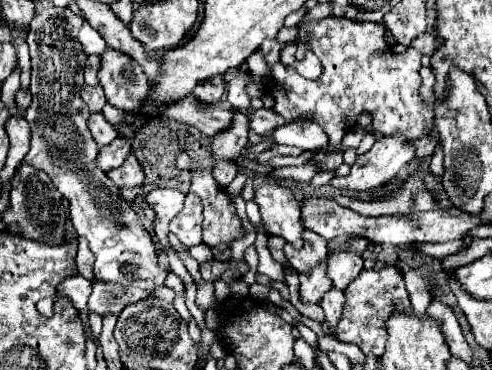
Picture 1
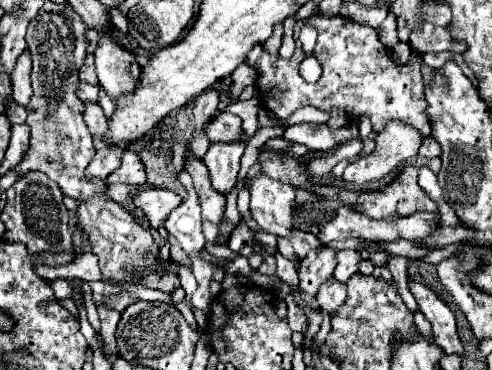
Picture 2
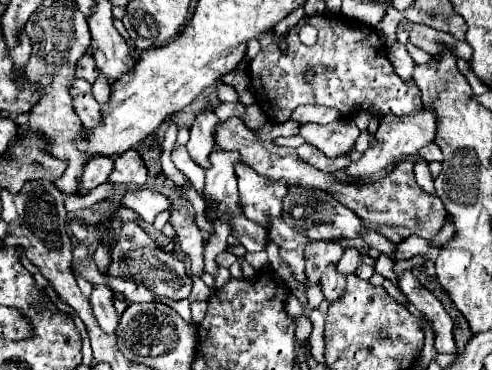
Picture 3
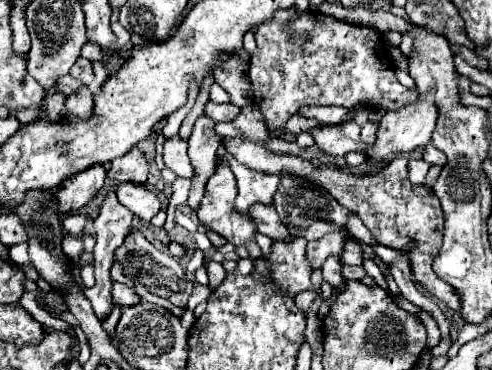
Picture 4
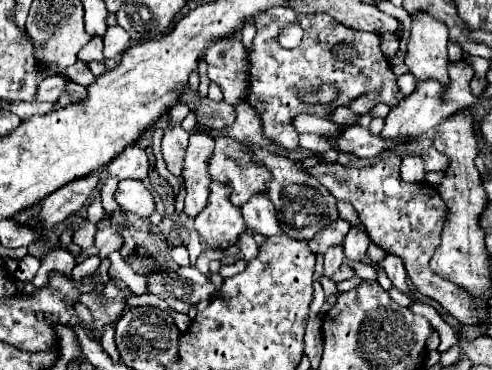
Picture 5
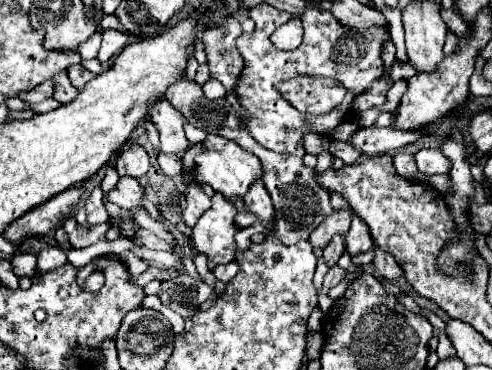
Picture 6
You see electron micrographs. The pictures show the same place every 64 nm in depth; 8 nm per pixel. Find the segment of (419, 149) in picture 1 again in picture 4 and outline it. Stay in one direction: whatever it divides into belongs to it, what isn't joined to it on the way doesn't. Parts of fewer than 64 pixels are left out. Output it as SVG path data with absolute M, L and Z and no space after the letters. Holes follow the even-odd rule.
M428 144L428 146L424 148L424 160L426 160L428 164L444 166L444 154L442 154L440 150L436 150L436 148L432 148L432 144Z

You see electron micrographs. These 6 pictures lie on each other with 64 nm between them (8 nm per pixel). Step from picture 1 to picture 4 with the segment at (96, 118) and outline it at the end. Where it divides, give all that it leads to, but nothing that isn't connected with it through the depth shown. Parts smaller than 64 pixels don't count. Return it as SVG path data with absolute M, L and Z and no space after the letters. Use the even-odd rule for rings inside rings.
M86 86L80 88L76 94L66 98L66 110L72 112L74 116L82 118L82 120L90 120L92 118L92 114L94 114L92 108L94 108L94 96Z

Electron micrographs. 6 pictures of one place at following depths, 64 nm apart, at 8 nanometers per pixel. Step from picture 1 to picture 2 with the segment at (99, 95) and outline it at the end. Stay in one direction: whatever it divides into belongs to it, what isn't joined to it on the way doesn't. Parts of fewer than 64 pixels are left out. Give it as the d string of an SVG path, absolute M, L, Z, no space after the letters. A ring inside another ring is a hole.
M80 84L80 92L78 92L78 96L80 96L80 100L84 100L84 102L98 102L98 94L100 94L100 88L98 86L90 86L90 84Z

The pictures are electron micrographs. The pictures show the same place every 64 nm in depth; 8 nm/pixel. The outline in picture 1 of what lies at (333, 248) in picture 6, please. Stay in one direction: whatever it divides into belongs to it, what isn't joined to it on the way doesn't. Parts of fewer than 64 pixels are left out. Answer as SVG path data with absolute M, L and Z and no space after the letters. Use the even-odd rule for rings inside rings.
M332 288L330 292L326 292L326 296L320 302L320 306L324 310L324 324L330 328L332 334L336 334L336 326L340 322L342 308L344 308L344 292Z

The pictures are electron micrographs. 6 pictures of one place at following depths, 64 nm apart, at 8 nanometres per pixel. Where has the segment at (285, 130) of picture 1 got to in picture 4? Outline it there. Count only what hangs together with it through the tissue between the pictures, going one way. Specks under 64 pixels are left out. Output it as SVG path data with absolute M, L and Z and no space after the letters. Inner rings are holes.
M350 120L332 126L314 126L308 134L316 140L316 146L324 154L332 156L346 156L348 152L366 152L366 146L360 142L360 126Z

